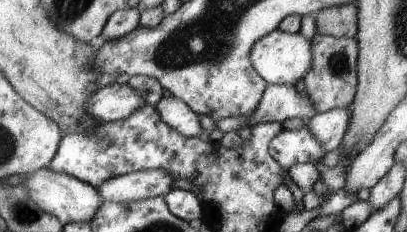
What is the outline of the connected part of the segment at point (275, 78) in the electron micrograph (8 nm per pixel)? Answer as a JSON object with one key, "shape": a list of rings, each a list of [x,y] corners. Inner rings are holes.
{"shape":[[[277,28],[255,42],[254,48],[251,49],[250,59],[253,68],[268,84],[295,86],[310,72],[314,62],[314,47],[311,46],[311,38],[304,37],[300,32],[287,34]]]}

